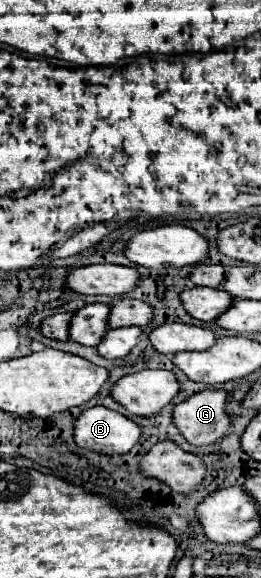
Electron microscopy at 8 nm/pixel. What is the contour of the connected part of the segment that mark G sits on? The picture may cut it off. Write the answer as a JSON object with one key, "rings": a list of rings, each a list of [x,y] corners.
{"rings":[[[207,388],[177,404],[173,420],[191,444],[207,446],[229,434],[231,416],[227,414],[227,402],[229,392]]]}

